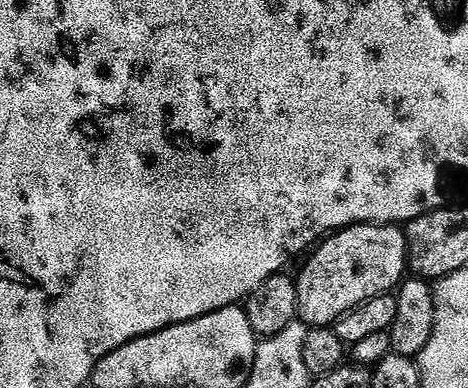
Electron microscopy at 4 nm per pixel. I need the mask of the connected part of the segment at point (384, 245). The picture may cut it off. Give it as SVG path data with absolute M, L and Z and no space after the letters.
M398 223L351 224L347 228L340 228L330 233L306 257L306 260L307 265L304 266L303 273L298 273L297 276L299 316L304 324L312 328L328 327L334 325L335 321L341 318L341 314L353 310L353 306L398 289L409 268L407 233Z

